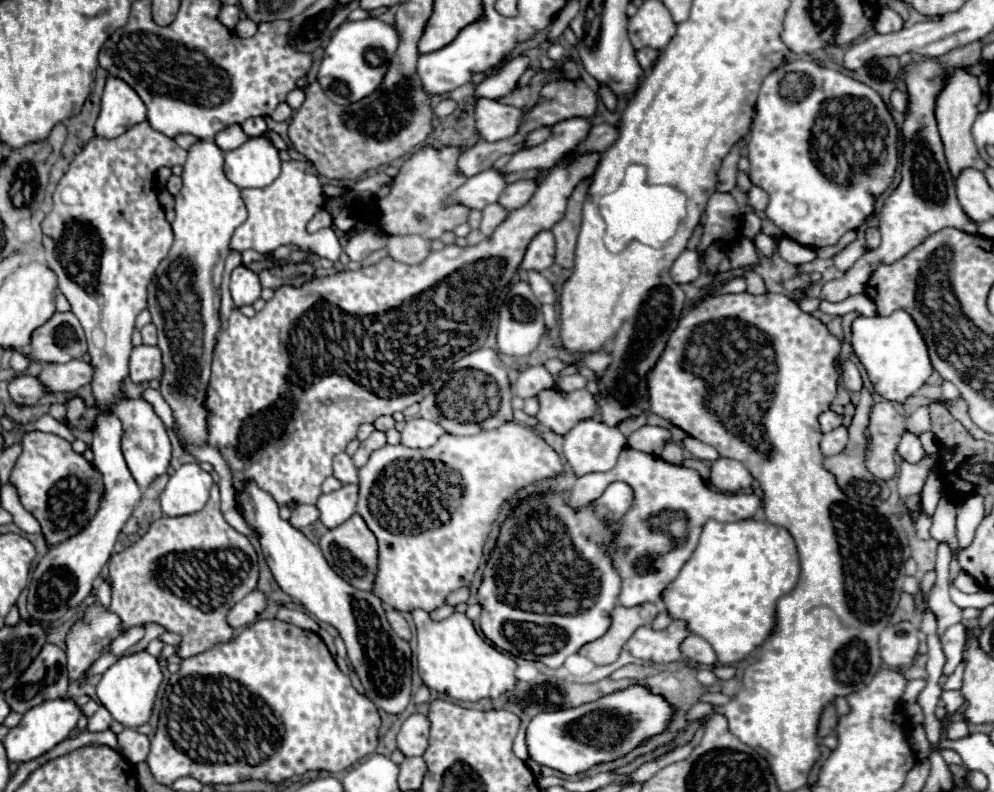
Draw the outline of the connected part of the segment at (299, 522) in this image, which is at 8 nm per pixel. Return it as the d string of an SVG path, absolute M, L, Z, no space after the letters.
M299 504L295 506L293 510L293 516L291 516L291 524L295 528L305 528L305 526L311 526L319 520L319 510L315 508L315 504Z

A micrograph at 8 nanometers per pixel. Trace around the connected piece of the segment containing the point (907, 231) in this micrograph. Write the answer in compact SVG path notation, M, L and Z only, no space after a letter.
M937 58L909 62L903 68L903 80L907 86L907 110L905 110L905 120L901 126L901 132L903 132L901 182L891 192L891 196L883 202L881 212L879 212L879 230L883 238L881 246L871 252L865 252L855 262L855 266L845 272L843 278L823 284L823 290L819 294L821 300L841 302L849 296L861 294L877 262L891 264L903 258L911 248L915 248L927 236L931 236L933 232L939 232L941 228L953 226L963 232L977 234L977 224L967 218L967 214L957 202L955 182L949 172L949 166L943 154L943 142L935 124L935 100L939 92L943 90L943 84L947 82L947 74L949 74L949 68L945 68Z

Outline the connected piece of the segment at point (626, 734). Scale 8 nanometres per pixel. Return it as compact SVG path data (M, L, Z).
M633 684L577 708L535 716L525 734L529 758L563 774L579 774L589 770L593 764L621 758L647 738L663 732L671 714L673 708L665 698L651 694L645 686Z

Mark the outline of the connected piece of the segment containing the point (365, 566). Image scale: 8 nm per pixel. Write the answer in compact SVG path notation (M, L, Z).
M353 514L347 522L341 526L327 530L319 538L319 548L327 560L327 564L333 568L335 574L339 574L345 582L359 590L371 590L375 572L377 572L377 538L373 532L367 528L363 518L359 514Z

